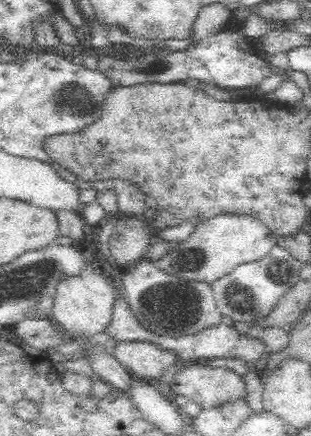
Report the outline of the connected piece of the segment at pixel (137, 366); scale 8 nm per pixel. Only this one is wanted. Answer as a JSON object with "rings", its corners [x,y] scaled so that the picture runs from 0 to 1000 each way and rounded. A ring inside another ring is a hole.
{"rings":[[[479,780],[386,784],[360,817],[412,853],[476,872],[518,869],[524,853],[592,828],[556,800],[531,800]]]}

